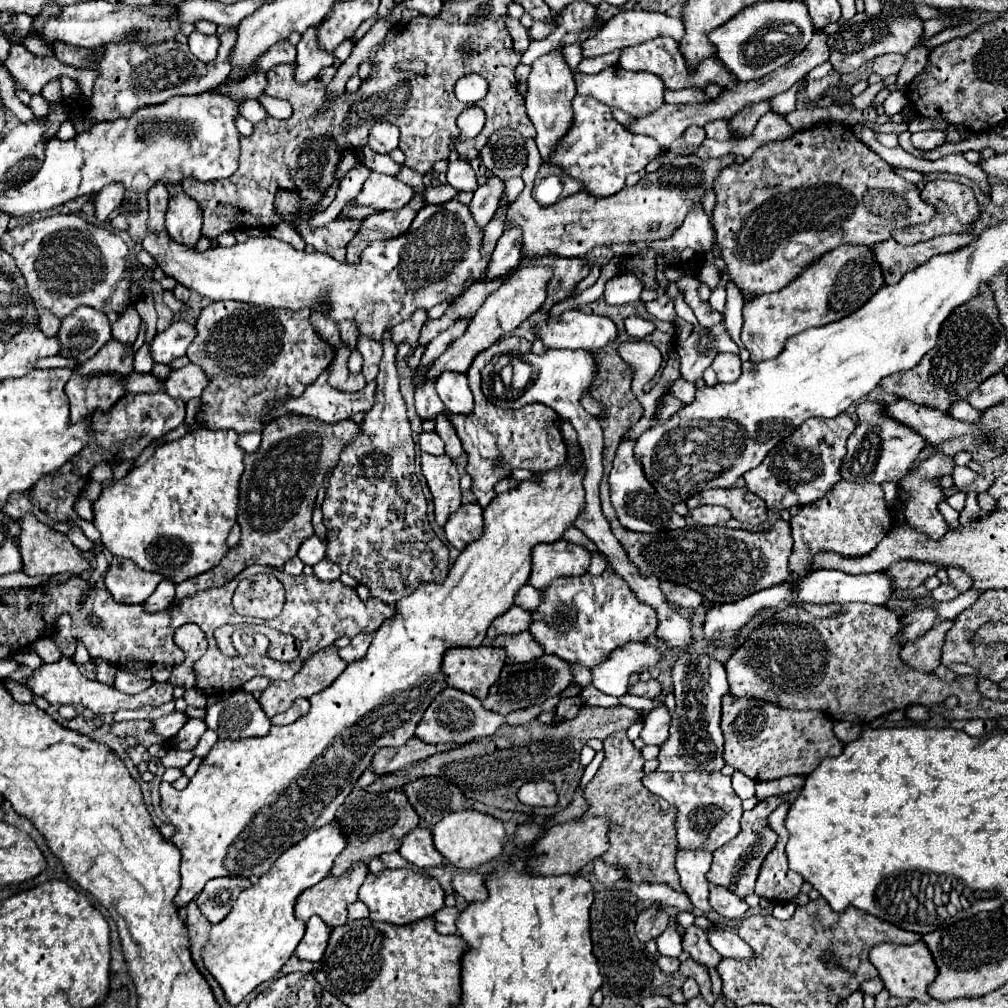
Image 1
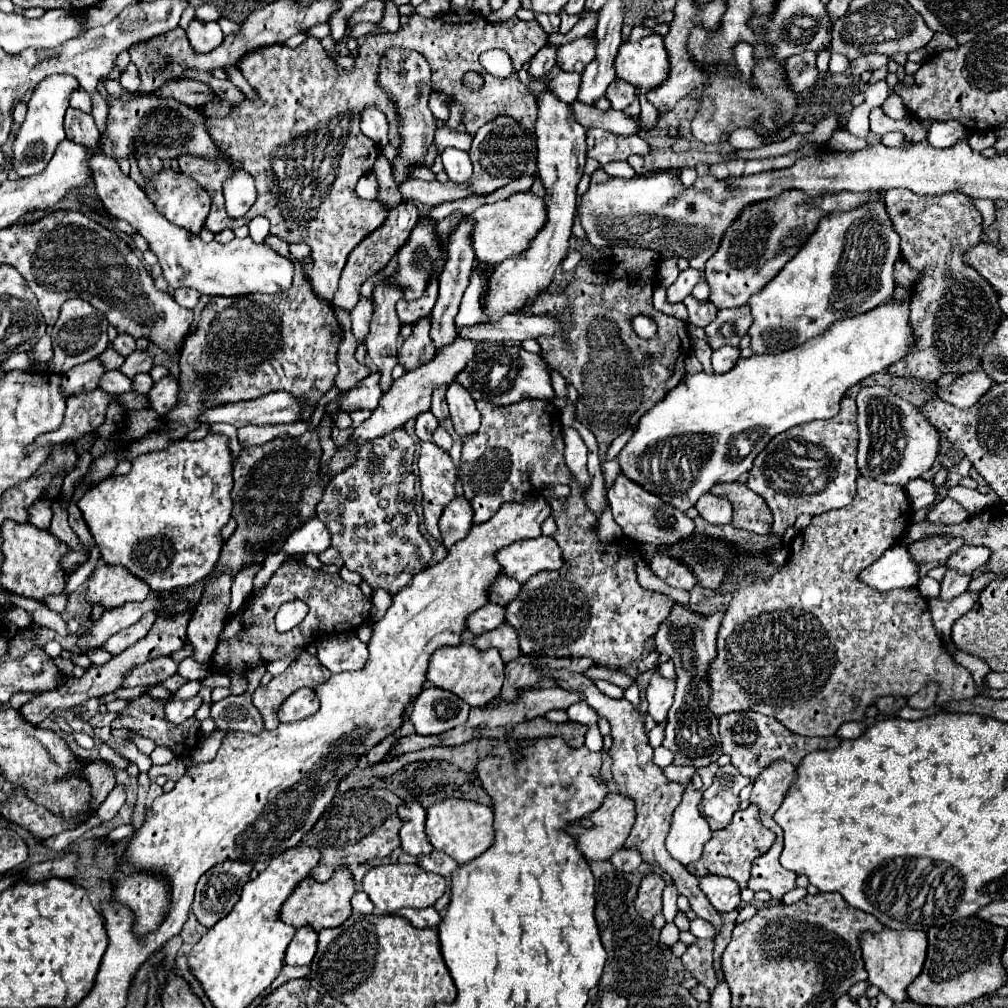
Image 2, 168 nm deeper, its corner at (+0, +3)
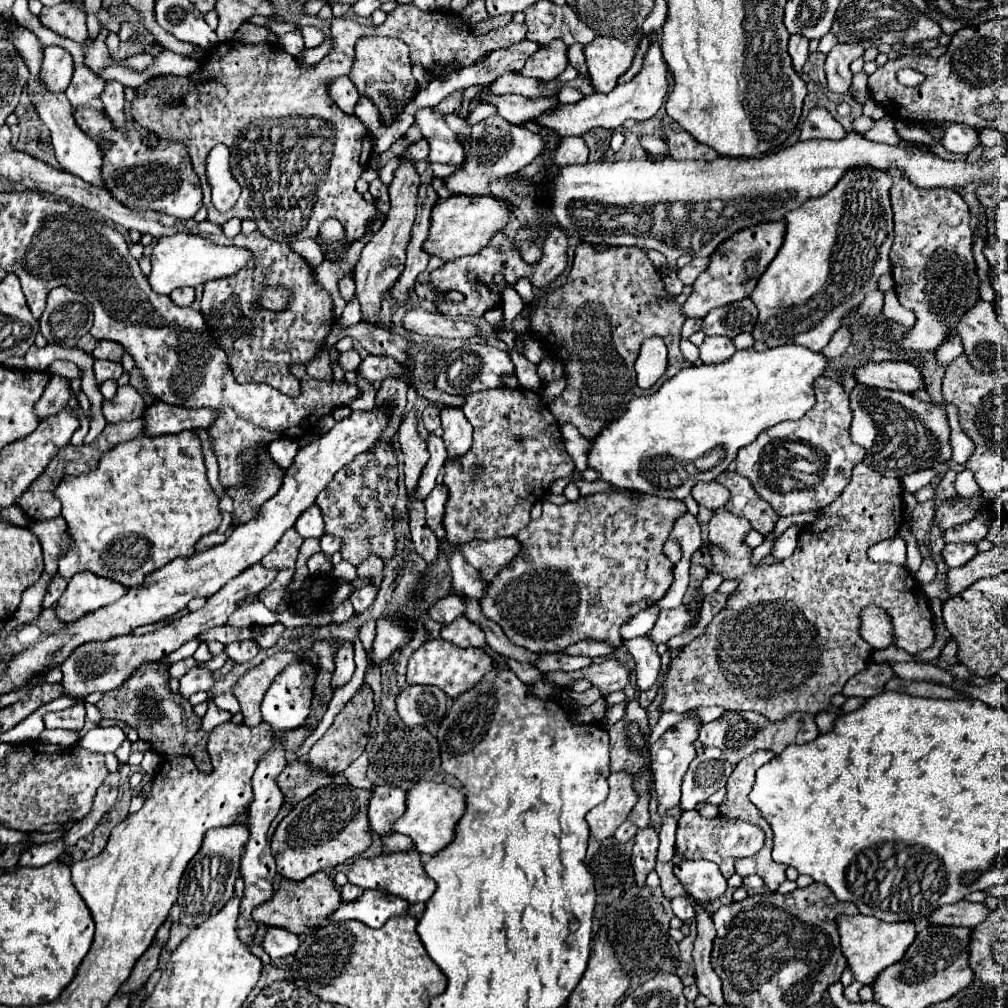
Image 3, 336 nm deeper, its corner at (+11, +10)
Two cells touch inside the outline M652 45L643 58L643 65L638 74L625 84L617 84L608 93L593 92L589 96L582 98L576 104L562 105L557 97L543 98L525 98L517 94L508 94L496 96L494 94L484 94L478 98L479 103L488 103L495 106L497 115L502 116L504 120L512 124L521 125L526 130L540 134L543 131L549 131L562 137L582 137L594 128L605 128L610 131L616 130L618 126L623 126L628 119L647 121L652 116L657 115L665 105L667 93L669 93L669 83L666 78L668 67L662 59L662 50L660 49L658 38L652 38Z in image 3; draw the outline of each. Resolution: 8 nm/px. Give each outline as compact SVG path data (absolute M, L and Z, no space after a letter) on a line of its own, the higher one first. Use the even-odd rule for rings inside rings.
M652 38L652 45L647 54L643 58L643 65L638 74L625 84L617 84L608 93L593 92L589 96L582 98L576 104L568 104L555 106L551 111L545 111L535 118L528 120L522 124L526 130L540 134L543 131L549 131L556 134L559 138L562 137L582 137L594 128L605 128L610 131L616 130L618 126L623 126L628 119L647 121L652 116L657 115L665 105L667 93L669 93L669 83L666 78L668 67L664 59L662 59L662 50L660 49L658 38Z
M484 94L478 98L479 103L488 103L495 106L497 115L502 116L504 120L516 125L522 125L528 120L535 118L545 111L551 111L559 105L557 97L543 98L525 98L517 94L508 94L496 96L494 94Z

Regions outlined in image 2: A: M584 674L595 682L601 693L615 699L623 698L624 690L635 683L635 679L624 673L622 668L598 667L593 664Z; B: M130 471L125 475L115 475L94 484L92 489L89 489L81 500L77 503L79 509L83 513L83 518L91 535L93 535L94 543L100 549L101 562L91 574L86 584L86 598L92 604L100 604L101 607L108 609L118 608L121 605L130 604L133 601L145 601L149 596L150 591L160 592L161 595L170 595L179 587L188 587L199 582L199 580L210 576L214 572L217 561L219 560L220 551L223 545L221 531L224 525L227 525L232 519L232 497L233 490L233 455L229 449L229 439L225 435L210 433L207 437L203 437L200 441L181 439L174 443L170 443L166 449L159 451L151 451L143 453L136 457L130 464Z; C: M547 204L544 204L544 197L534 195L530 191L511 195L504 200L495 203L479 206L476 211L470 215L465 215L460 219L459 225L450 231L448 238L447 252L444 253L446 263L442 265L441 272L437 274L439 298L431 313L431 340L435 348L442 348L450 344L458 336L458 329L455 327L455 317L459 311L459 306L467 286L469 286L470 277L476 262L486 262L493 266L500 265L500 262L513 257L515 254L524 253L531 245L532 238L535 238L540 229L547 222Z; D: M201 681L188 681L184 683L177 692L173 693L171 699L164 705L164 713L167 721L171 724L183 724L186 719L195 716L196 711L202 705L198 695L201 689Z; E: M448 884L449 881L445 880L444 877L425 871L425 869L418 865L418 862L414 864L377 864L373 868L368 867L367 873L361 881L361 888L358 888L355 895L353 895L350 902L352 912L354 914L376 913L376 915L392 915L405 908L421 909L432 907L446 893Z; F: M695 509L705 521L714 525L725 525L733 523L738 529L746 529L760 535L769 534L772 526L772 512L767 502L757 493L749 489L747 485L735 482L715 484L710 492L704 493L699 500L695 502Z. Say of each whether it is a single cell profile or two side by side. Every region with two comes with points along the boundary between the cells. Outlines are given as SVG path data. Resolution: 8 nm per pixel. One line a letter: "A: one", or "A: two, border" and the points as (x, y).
A: two, border (594, 681), (596, 679), (604, 679), (616, 684), (623, 690)
B: two, border (101, 562), (121, 564), (142, 579), (151, 590)
C: two, border (470, 215), (475, 222), (471, 230), (471, 247), (477, 260)
D: two, border (196, 696), (182, 699), (169, 701)
E: two, border (361, 888), (372, 903), (372, 912)
F: two, border (709, 492), (722, 496), (730, 503), (733, 522)

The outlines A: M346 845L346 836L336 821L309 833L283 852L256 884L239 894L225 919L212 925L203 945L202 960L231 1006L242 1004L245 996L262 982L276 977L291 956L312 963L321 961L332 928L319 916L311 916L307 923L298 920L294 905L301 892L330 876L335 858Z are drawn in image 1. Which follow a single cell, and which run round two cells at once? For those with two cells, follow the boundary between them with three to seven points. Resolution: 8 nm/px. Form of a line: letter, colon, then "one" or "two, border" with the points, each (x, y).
A: two, border (306, 923), (304, 934), (296, 945), (294, 954)

